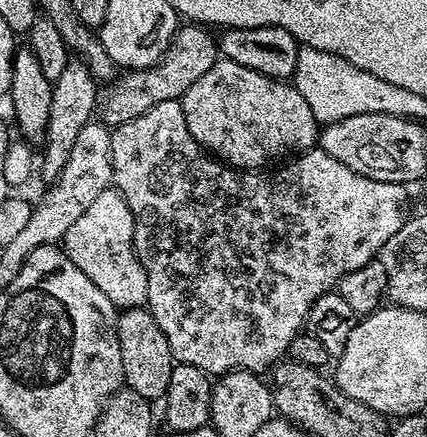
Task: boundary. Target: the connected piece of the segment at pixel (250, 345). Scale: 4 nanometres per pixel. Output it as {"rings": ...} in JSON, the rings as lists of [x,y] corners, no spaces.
{"rings":[[[176,99],[171,101],[159,101],[159,105],[155,105],[151,109],[147,109],[147,113],[143,113],[139,117],[135,117],[126,123],[120,123],[112,132],[111,155],[113,157],[113,181],[112,186],[127,201],[127,205],[133,214],[133,247],[137,250],[137,260],[143,265],[143,269],[147,273],[147,310],[155,317],[155,321],[159,325],[159,329],[163,329],[163,337],[167,337],[167,345],[171,345],[171,353],[174,360],[178,363],[186,363],[187,365],[195,365],[195,369],[203,369],[211,377],[220,377],[226,375],[229,371],[252,371],[254,373],[265,373],[270,370],[282,358],[281,354],[288,349],[293,343],[293,338],[300,333],[301,327],[306,326],[309,318],[309,310],[311,305],[315,305],[315,301],[321,295],[328,295],[336,288],[339,280],[344,275],[351,273],[355,269],[359,269],[363,265],[367,265],[372,259],[378,258],[381,247],[388,241],[392,235],[399,233],[401,224],[406,222],[405,215],[405,191],[406,188],[399,183],[388,183],[387,181],[375,181],[369,179],[366,175],[355,173],[351,169],[347,169],[347,165],[343,165],[343,161],[335,161],[335,157],[331,157],[326,151],[320,149],[310,149],[304,153],[298,154],[286,167],[281,167],[278,171],[269,171],[273,169],[238,169],[230,167],[216,158],[210,157],[195,141],[195,137],[191,137],[191,133],[187,129],[187,117],[183,117],[183,109],[180,102]]]}

